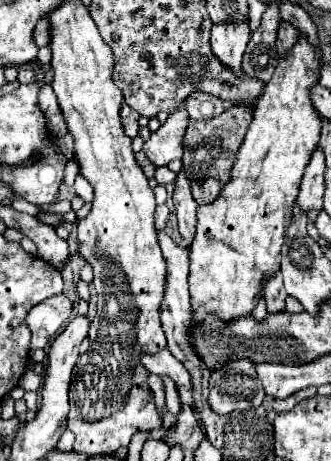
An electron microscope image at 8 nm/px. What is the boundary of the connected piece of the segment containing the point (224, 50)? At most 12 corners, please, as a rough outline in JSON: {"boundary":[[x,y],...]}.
{"boundary":[[247,21],[213,25],[211,49],[241,73],[251,37]]}

